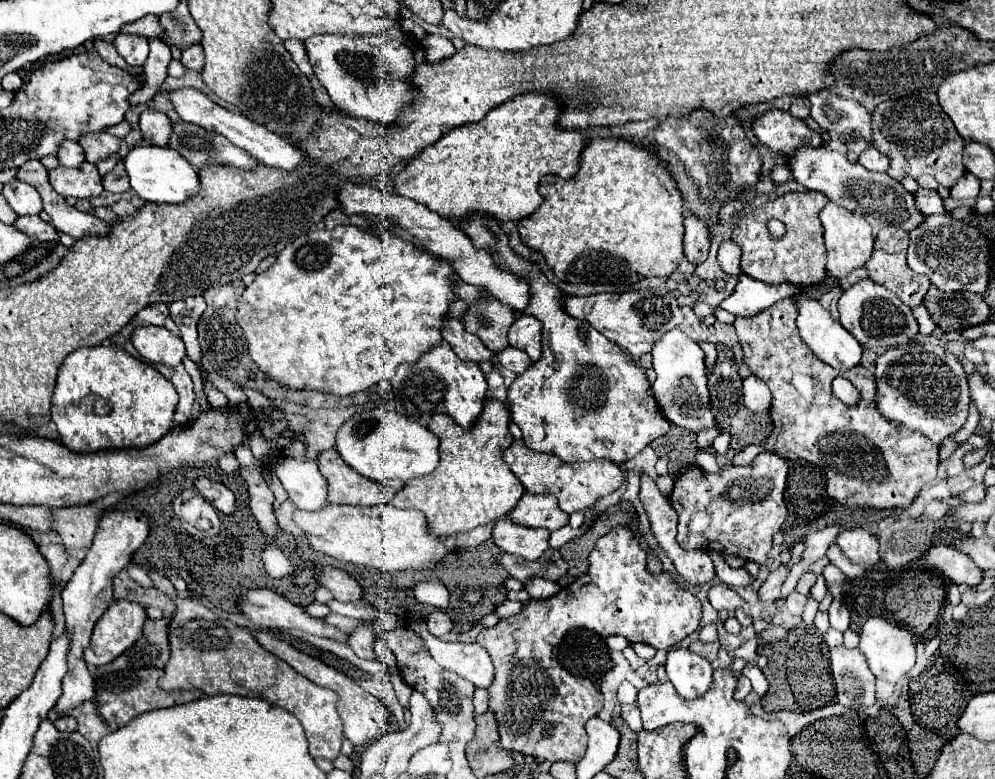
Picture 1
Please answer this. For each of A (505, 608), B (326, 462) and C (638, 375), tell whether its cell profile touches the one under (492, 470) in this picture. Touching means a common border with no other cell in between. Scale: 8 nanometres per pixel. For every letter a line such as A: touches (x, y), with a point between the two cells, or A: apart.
A: apart
B: touches (397, 492)
C: touches (509, 411)

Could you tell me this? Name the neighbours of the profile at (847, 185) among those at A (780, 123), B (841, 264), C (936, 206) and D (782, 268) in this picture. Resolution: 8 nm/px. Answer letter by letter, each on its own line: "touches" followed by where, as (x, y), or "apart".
A: touches (803, 147)
B: touches (847, 208)
C: touches (915, 205)
D: touches (820, 192)

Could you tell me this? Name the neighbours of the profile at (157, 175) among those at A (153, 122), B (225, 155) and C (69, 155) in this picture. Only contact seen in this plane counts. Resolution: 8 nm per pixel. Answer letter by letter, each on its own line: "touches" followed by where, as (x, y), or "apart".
A: touches (155, 144)
B: touches (183, 156)
C: apart

